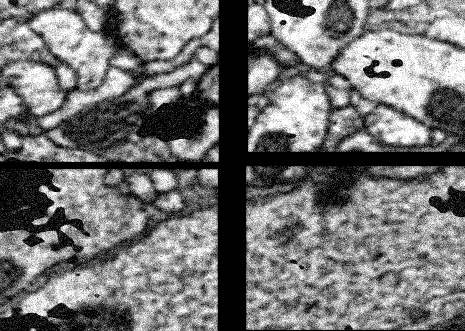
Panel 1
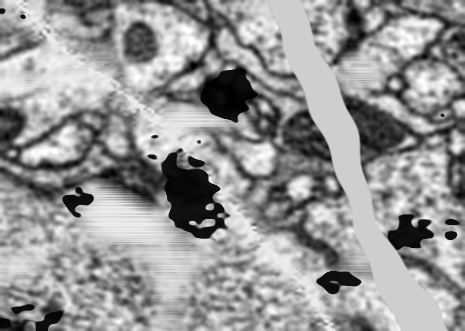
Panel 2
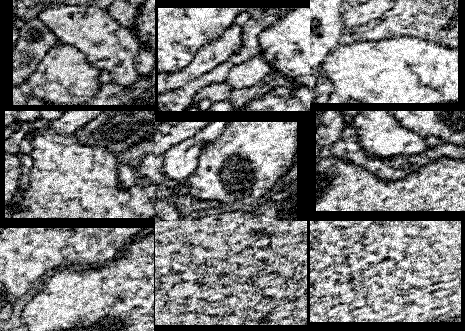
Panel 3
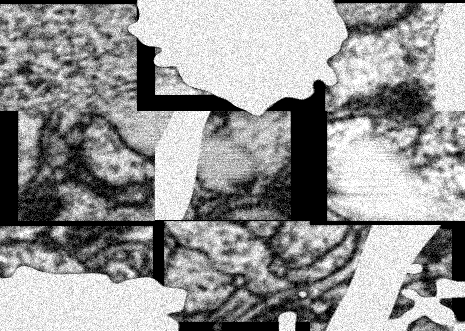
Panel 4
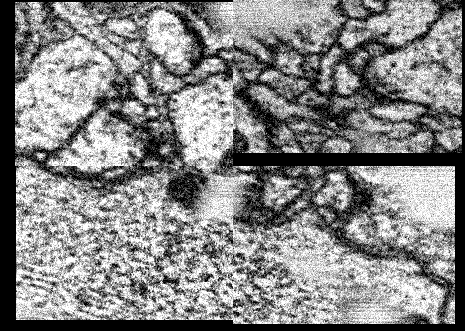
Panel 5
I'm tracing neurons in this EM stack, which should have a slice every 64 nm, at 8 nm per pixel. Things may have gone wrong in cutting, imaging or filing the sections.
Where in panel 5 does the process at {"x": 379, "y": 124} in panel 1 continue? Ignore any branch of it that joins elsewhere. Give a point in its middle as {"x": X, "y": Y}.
{"x": 106, "y": 147}

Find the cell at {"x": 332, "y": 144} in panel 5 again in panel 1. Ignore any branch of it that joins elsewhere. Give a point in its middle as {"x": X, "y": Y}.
{"x": 141, "y": 185}

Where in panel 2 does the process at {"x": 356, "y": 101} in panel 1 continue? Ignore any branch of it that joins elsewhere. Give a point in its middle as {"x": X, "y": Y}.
{"x": 96, "y": 123}

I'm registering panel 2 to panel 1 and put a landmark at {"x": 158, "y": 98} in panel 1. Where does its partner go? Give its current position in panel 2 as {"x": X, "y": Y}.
{"x": 281, "y": 114}

